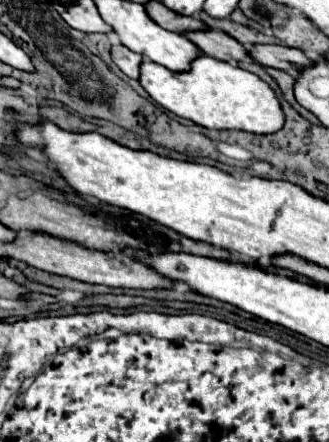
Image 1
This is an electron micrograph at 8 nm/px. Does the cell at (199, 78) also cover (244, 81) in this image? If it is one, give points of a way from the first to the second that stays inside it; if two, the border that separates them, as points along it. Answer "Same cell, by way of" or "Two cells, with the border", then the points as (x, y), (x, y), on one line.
Same cell, by way of (228, 89)

